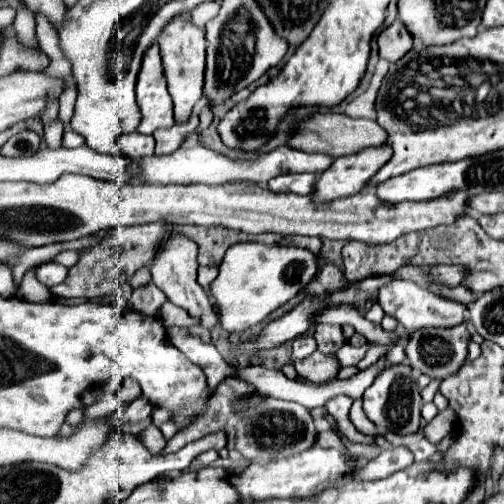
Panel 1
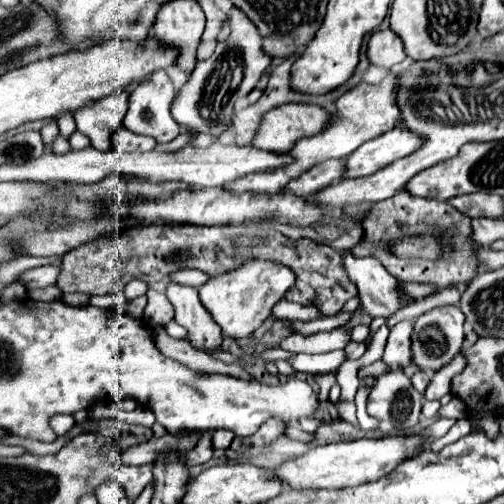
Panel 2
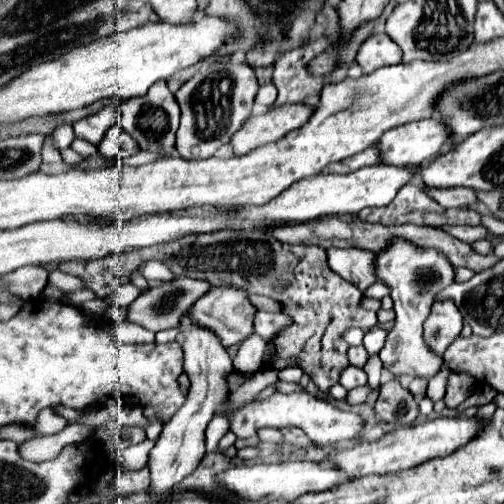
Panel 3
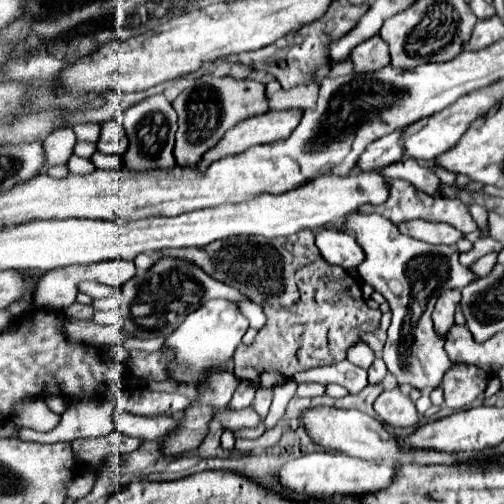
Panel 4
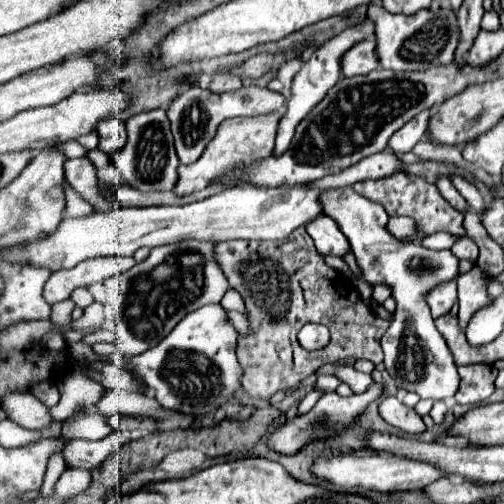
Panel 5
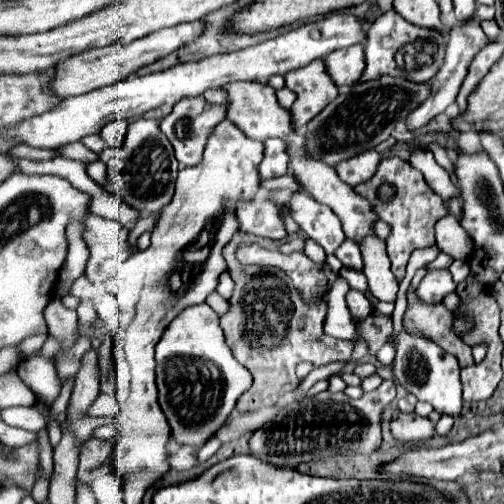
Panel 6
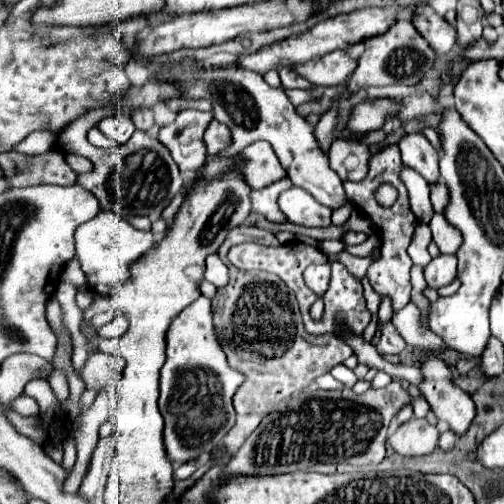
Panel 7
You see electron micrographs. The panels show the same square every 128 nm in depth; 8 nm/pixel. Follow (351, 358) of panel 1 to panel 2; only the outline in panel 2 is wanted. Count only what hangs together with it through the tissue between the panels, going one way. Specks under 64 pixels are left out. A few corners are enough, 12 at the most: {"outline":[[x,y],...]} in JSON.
{"outline":[[342,350],[294,354],[286,362],[304,374],[330,372],[346,360]]}

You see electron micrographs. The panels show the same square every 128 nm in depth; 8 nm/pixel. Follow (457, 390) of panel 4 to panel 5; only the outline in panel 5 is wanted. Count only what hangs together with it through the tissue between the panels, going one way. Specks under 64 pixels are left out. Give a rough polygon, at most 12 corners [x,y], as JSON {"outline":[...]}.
{"outline":[[458,366],[458,404],[480,404],[494,390],[498,370]]}

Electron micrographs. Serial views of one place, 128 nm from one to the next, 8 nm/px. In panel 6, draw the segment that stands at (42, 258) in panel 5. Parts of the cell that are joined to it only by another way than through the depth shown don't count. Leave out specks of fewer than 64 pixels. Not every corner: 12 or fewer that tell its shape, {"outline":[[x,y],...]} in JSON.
{"outline":[[258,196],[236,214],[242,232],[280,240],[278,204]]}

